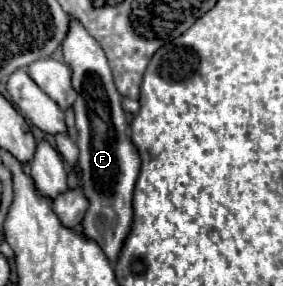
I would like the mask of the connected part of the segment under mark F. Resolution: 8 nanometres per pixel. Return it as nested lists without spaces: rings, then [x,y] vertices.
[[[72,20],[70,32],[62,44],[64,60],[72,68],[72,88],[76,90],[74,112],[76,112],[76,130],[78,130],[78,166],[80,166],[80,186],[90,202],[86,216],[82,220],[82,234],[98,246],[110,262],[116,262],[126,234],[130,232],[134,210],[132,210],[132,190],[140,172],[140,158],[134,142],[128,136],[126,114],[120,106],[122,96],[118,94],[108,60],[100,44],[76,22]]]

